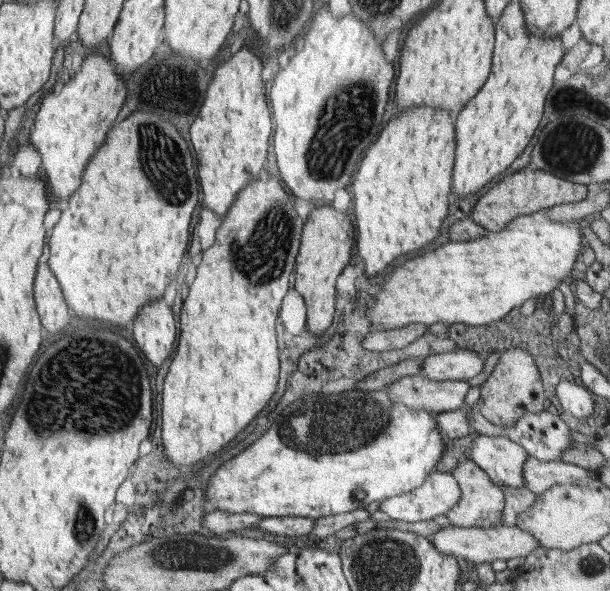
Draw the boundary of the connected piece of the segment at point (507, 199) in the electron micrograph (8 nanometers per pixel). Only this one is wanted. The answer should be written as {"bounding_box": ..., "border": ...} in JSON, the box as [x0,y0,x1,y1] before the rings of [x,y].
{"bounding_box":[468,167,594,233],"border":[[[524,167],[514,174],[503,175],[492,186],[483,190],[468,218],[480,224],[487,233],[500,232],[518,216],[524,217],[560,204],[580,202],[593,192],[594,188],[587,185],[558,178],[548,171]]]}

